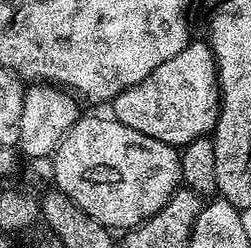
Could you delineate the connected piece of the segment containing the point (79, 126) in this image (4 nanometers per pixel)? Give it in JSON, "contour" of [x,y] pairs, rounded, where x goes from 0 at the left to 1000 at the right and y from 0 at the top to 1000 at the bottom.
{"contour":[[[343,468],[255,528],[211,617],[215,754],[430,927],[534,927],[625,863],[717,754],[713,613],[594,540],[514,524],[478,484]]]}

